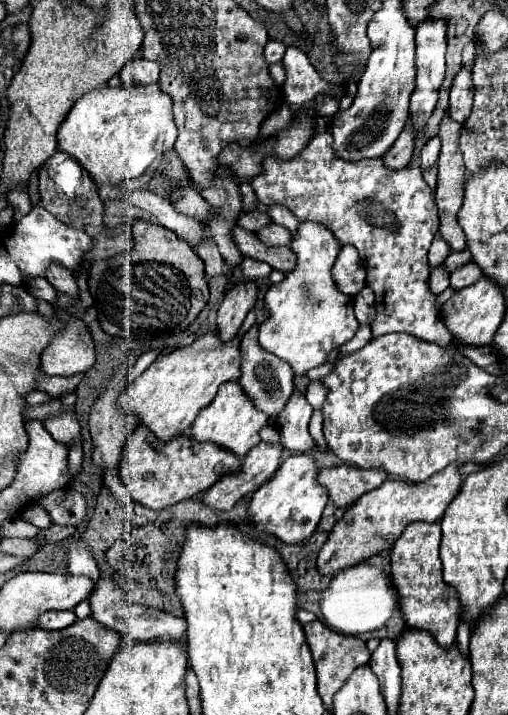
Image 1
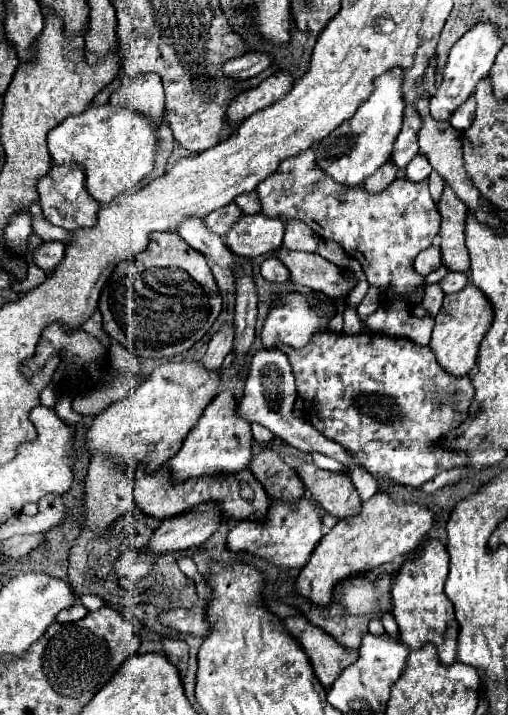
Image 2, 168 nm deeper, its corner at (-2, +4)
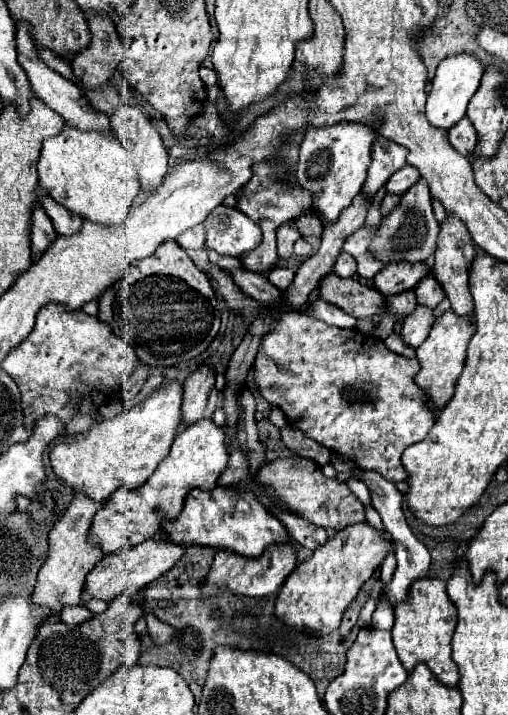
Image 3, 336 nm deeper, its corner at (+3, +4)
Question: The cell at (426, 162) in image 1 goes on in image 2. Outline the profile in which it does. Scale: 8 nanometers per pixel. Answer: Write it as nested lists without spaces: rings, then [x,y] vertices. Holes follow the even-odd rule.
[[[416,155],[408,165],[406,165],[406,179],[412,181],[412,183],[418,183],[418,181],[424,181],[428,179],[432,167],[428,165],[428,161],[420,155]]]

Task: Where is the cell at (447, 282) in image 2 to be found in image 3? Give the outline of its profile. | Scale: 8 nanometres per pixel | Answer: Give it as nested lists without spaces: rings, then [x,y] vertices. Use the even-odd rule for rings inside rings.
[[[427,275],[425,279],[421,279],[415,287],[415,293],[417,293],[417,303],[425,307],[437,307],[445,299],[445,291],[433,275]]]

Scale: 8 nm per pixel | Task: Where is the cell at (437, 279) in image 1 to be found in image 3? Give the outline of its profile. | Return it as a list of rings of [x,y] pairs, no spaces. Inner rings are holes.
[[[417,305],[417,309],[411,315],[405,317],[405,323],[403,323],[403,329],[401,329],[403,341],[409,343],[409,347],[417,349],[427,339],[433,321],[435,321],[433,309]]]

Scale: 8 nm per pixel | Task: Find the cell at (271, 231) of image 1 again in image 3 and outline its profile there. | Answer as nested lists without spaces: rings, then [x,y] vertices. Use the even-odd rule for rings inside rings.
[[[219,205],[205,221],[207,227],[207,247],[215,249],[219,255],[241,257],[259,247],[263,241],[261,227],[243,215],[239,209]]]

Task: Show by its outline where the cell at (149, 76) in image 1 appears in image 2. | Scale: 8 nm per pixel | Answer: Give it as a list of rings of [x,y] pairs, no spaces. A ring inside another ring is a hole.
[[[158,75],[124,77],[120,89],[112,93],[110,103],[138,111],[158,127],[164,115],[164,89]]]

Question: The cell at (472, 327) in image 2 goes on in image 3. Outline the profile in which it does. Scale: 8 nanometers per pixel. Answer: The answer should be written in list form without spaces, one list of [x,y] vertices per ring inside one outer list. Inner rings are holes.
[[[447,309],[435,319],[435,325],[429,337],[417,347],[417,359],[421,363],[421,371],[415,375],[415,383],[427,391],[429,401],[435,409],[443,409],[443,405],[451,399],[455,391],[455,383],[463,371],[465,351],[467,351],[467,343],[471,335],[475,335],[473,317],[461,319],[453,309]]]

